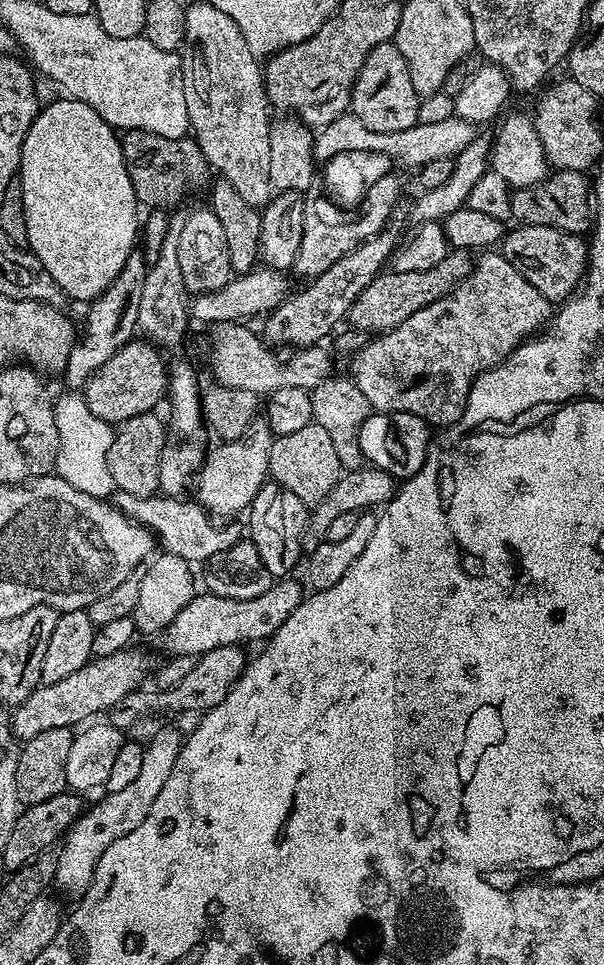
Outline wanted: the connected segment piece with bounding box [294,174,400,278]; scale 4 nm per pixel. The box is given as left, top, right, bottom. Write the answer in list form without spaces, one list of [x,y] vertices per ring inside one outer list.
[[[389,174],[370,186],[364,199],[355,210],[340,207],[327,195],[303,197],[304,221],[302,222],[302,242],[294,252],[294,265],[306,278],[321,276],[338,258],[350,254],[360,244],[365,244],[383,228],[389,227],[392,207],[396,204],[396,191],[400,184],[395,175]]]

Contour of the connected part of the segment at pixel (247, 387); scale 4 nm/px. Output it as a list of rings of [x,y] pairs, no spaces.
[[[241,323],[237,328],[228,328],[228,332],[220,332],[220,342],[219,347],[210,348],[210,356],[212,356],[212,380],[222,387],[234,387],[253,394],[260,392],[267,394],[283,387],[311,390],[329,379],[334,372],[333,349],[324,348],[323,343],[309,344],[306,348],[293,351],[291,353],[293,356],[289,360],[279,360],[272,352],[260,352],[261,337],[255,331],[241,331]]]

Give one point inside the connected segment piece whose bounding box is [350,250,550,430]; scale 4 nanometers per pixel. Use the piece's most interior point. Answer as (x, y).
(426, 366)

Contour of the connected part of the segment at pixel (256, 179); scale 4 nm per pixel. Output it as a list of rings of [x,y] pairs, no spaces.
[[[207,2],[188,4],[184,10],[186,34],[180,52],[182,70],[182,90],[186,94],[186,110],[191,135],[202,150],[209,169],[219,179],[230,182],[238,190],[242,202],[253,206],[263,206],[270,199],[270,130],[273,125],[268,121],[270,101],[264,90],[264,73],[261,61],[246,46],[242,30],[222,10],[214,10]]]

